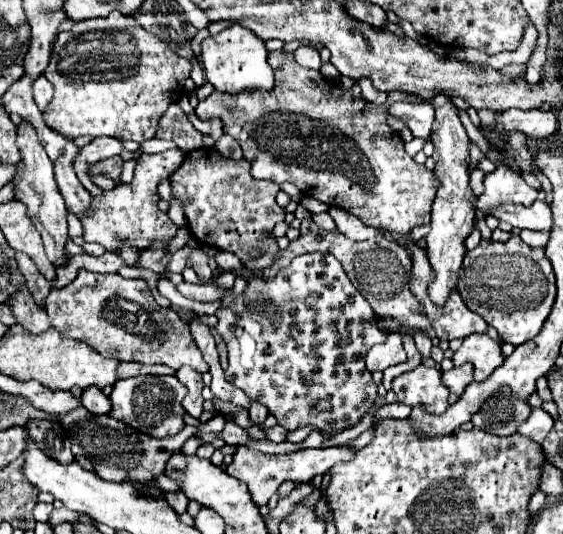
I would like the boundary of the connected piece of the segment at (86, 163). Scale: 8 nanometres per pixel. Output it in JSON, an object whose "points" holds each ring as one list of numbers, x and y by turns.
{"points":[[95,137,89,145,85,145,83,149,79,149,77,157,73,159,73,169,79,177,79,181,91,191,91,195,99,195,101,191,93,187,93,183,89,181,91,177,91,167,103,159,109,159,109,157,115,157,115,155,121,155,123,151,123,145,113,139,113,137]]}

